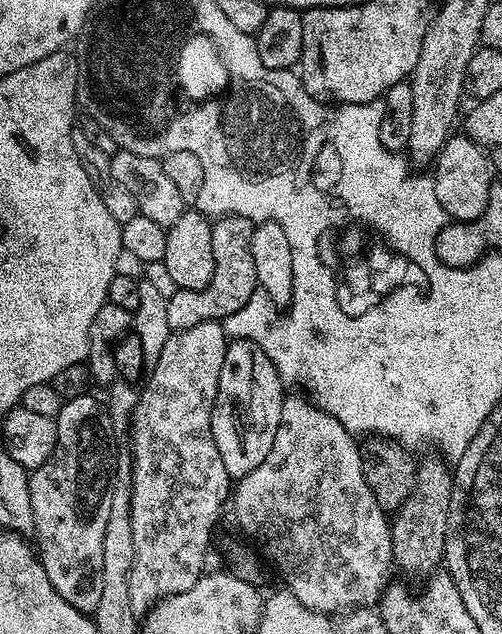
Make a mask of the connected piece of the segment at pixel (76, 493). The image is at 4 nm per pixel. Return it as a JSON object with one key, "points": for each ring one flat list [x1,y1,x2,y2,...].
{"points":[[83,395,81,397,71,397,63,400,62,410,58,412,56,418,58,422,56,447,52,451,52,455,48,455,48,459,43,465,29,474,29,478,30,498,32,499,32,511,34,512,33,536,35,538,38,537,36,549,40,554,44,571,48,571,48,583,52,583,52,587,56,587,56,591,60,591,61,597,67,603,72,603,72,607,76,607,76,611,92,615,96,611,96,606,100,604,100,587,102,586,102,572,104,571,104,527,108,527,108,511,112,511,112,487,114,486,114,475,118,467,120,450,118,450,119,438,116,436,112,427,112,419,110,418,107,406,103,402,101,405,96,398,90,396]]}

